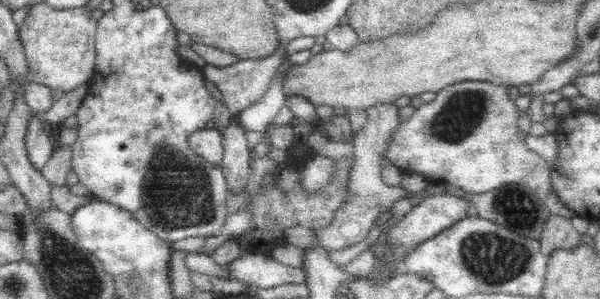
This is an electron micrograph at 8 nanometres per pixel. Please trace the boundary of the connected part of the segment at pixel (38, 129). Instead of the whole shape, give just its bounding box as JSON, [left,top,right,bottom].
[25,112,54,171]

